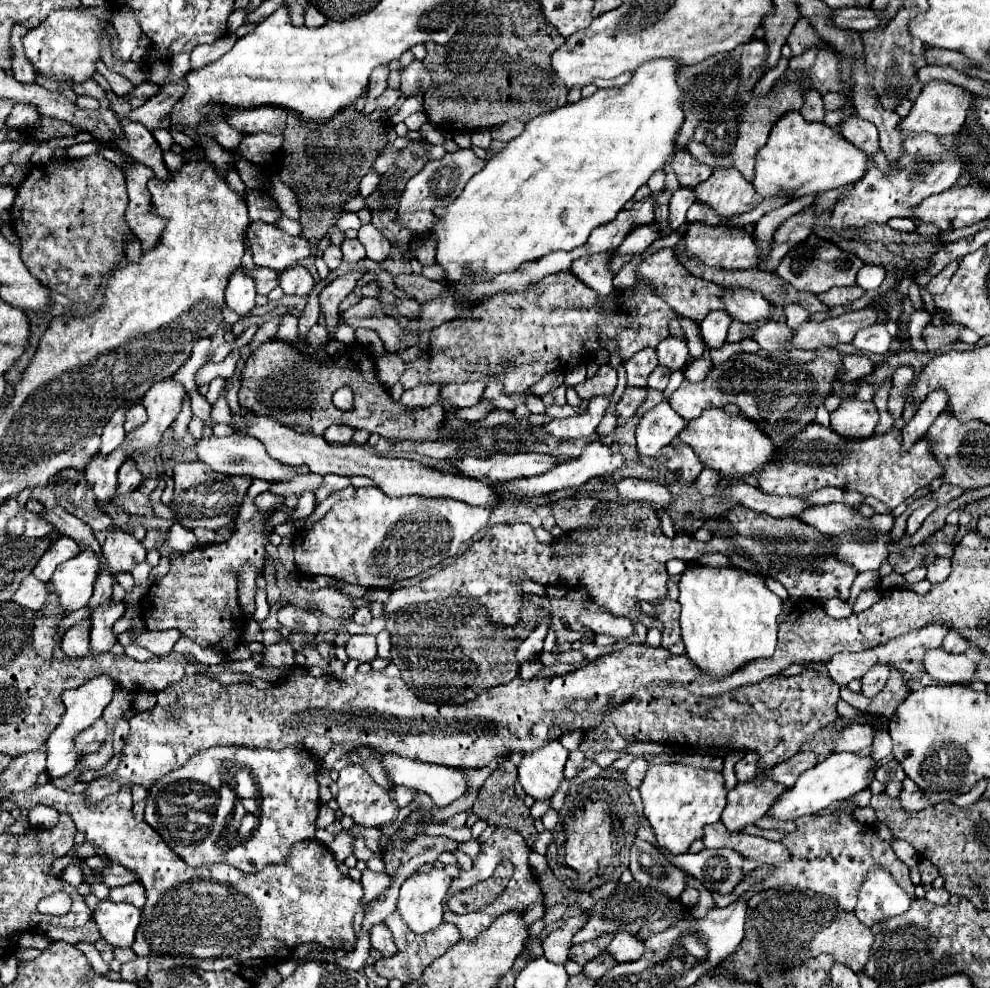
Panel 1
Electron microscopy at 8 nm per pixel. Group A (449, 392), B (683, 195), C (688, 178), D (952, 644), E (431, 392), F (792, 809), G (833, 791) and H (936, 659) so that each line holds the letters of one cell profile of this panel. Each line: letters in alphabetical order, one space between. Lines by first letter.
A
B
C
D
E
F G
H

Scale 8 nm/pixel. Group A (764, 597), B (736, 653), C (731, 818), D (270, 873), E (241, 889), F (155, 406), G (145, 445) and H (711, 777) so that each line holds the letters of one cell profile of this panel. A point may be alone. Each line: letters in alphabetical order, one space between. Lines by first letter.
A B
C
D E
F G
H

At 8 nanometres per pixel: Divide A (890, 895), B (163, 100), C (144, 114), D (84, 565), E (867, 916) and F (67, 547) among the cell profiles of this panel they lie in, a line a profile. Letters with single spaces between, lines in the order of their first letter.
A E
B C
D
F

